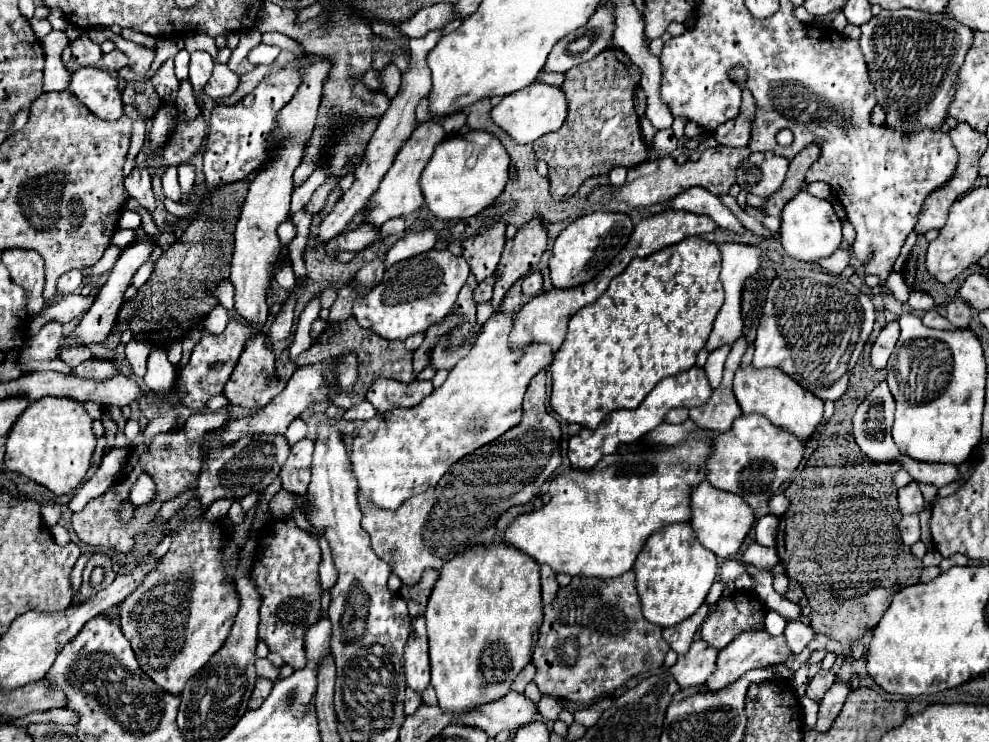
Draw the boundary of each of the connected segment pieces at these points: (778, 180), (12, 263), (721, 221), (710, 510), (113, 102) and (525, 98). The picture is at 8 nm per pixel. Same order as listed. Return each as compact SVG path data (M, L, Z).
M754 152L748 160L740 164L738 186L750 194L770 198L782 188L788 166L790 166L788 158Z
M8 250L2 252L2 264L10 272L10 280L24 288L26 310L34 318L44 308L44 260L32 250Z
M692 186L688 190L684 190L682 194L674 196L668 202L670 210L686 210L686 212L694 212L694 214L706 214L710 216L720 228L730 228L732 232L742 234L744 226L734 218L734 214L718 200L718 196L708 194L708 190L700 188L700 186Z
M706 480L700 482L696 488L692 488L690 510L692 510L692 518L688 524L696 532L698 542L704 544L708 550L712 550L720 558L732 558L738 552L738 548L742 546L744 536L748 534L748 530L754 524L754 514L740 496L718 490Z
M78 68L70 76L68 90L102 120L118 120L124 114L118 80L106 70Z
M530 84L514 94L508 94L502 98L502 102L498 106L492 108L490 112L490 120L502 128L514 142L518 144L532 144L536 138L544 136L546 132L554 132L558 130L566 116L568 116L568 110L566 110L566 98L562 94L562 90L558 86L548 86L548 84Z

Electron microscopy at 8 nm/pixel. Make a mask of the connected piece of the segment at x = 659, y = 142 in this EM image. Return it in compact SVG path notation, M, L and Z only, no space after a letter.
M670 128L668 130L658 130L654 134L650 146L648 146L648 160L658 160L660 156L664 158L664 156L672 154L676 150L676 144L678 144L678 140L674 138Z

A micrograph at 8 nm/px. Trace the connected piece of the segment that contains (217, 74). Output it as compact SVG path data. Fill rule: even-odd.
M218 64L214 66L214 72L212 72L212 78L208 80L208 86L204 88L204 94L208 94L210 98L226 98L226 96L232 96L236 92L240 84L240 78L238 74L230 72L226 66Z

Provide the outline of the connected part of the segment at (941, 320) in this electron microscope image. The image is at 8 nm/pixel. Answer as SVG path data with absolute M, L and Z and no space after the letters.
M928 310L928 312L922 316L922 322L924 322L924 326L930 326L930 328L952 330L952 324L950 324L944 316L940 316L938 312L934 312L934 310Z

